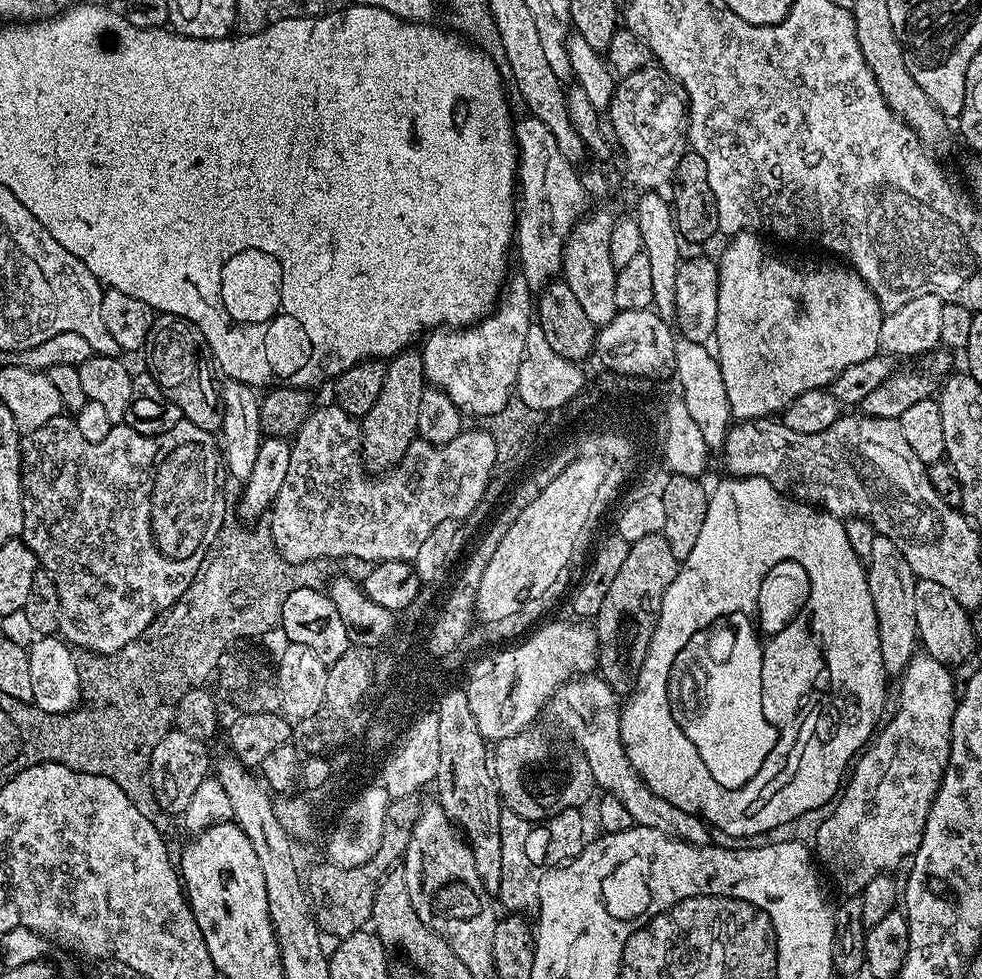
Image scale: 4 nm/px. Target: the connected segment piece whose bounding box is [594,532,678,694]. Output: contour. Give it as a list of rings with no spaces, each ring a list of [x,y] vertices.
[[[661,533],[646,534],[646,538],[638,538],[638,542],[629,544],[626,562],[622,562],[622,570],[618,570],[618,578],[610,585],[602,610],[594,617],[596,640],[600,643],[600,653],[596,656],[598,675],[618,694],[627,693],[640,675],[640,666],[648,656],[648,646],[656,634],[656,618],[664,607],[664,595],[677,574],[678,562],[670,550],[670,542],[666,542]]]

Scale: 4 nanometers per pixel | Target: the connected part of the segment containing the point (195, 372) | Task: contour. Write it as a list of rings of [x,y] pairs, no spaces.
[[[157,315],[148,335],[147,352],[147,371],[152,373],[158,386],[162,386],[162,394],[166,394],[166,398],[170,398],[170,402],[174,402],[178,410],[182,410],[184,419],[198,426],[198,430],[219,433],[224,421],[224,406],[218,380],[216,384],[212,377],[213,365],[210,363],[208,343],[202,330],[198,330],[194,322],[181,316]]]

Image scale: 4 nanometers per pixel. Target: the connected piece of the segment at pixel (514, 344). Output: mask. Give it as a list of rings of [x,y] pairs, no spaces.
[[[522,274],[514,276],[507,281],[506,291],[501,295],[494,311],[489,316],[477,323],[469,324],[467,328],[433,331],[423,341],[425,344],[420,357],[424,363],[425,381],[431,387],[443,390],[450,398],[450,402],[454,402],[454,406],[458,406],[461,413],[469,417],[472,415],[491,418],[507,407],[516,391],[518,366],[522,366],[526,338],[530,326],[534,323],[534,290]]]

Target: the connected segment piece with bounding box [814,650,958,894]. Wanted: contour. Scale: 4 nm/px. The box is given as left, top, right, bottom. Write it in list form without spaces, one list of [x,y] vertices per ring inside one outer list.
[[[923,650],[917,651],[904,667],[899,677],[900,705],[888,720],[884,729],[875,733],[874,739],[859,753],[851,769],[856,779],[848,790],[848,795],[839,803],[840,808],[824,828],[820,830],[820,851],[815,859],[832,875],[832,880],[844,894],[863,892],[870,878],[891,873],[900,863],[915,856],[922,842],[926,818],[930,814],[933,798],[938,794],[938,786],[944,777],[952,741],[954,710],[958,703],[958,684],[952,681],[953,669],[938,659],[928,656]]]

